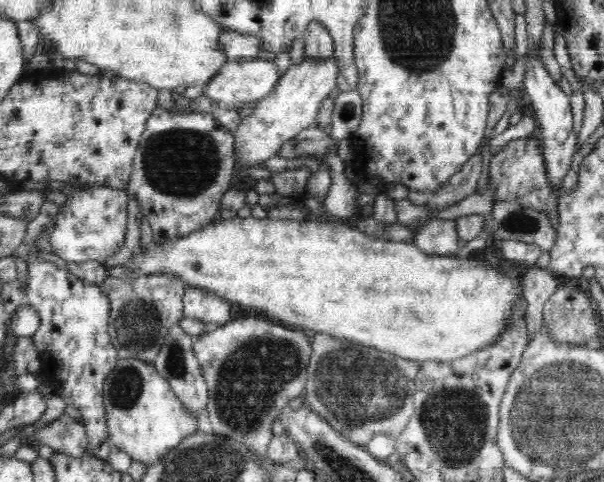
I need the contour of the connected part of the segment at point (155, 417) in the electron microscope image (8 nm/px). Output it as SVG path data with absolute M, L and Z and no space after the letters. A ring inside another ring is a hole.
M134 357L118 358L115 368L108 374L103 385L104 407L106 408L107 428L110 442L115 451L126 452L133 461L142 462L145 466L157 464L169 450L177 448L185 438L197 434L199 420L189 413L187 406L173 392L151 362Z

